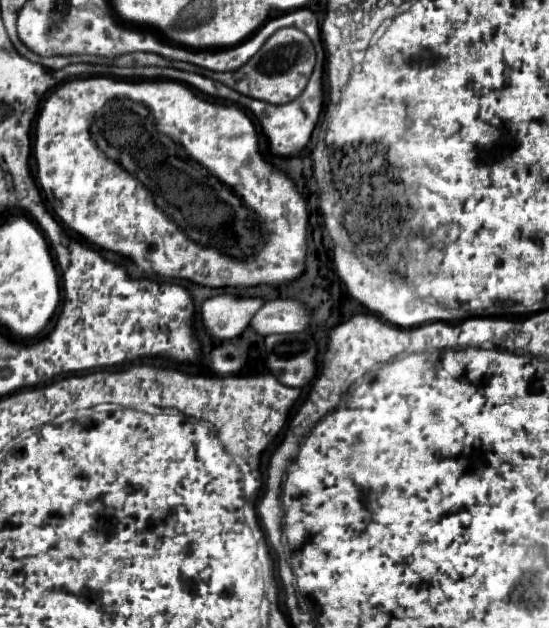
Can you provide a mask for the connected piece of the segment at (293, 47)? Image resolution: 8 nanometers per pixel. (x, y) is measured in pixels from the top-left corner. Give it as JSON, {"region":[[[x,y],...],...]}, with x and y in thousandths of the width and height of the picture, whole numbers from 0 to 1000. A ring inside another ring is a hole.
{"region":[[[521,43],[521,46],[503,49],[441,110],[430,110],[419,116],[390,116],[390,113],[375,113],[361,107],[357,116],[368,116],[372,123],[383,123],[386,129],[404,129],[404,135],[448,154],[474,158],[495,167],[514,167],[550,151],[550,145],[561,135],[565,116],[572,113],[572,104],[576,104],[576,81],[565,59],[543,49],[539,43]]]}

